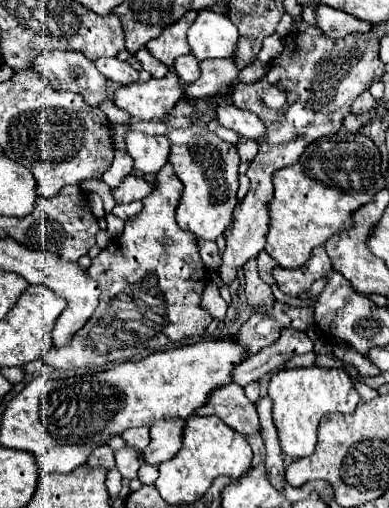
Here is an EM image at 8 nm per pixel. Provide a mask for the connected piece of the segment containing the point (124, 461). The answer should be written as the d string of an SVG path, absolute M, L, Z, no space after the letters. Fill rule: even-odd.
M123 447L123 449L115 451L115 461L117 461L117 467L119 467L123 477L127 477L127 479L137 477L137 471L139 471L141 463L139 463L139 453L135 453L135 449Z

